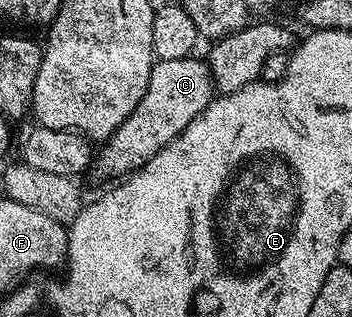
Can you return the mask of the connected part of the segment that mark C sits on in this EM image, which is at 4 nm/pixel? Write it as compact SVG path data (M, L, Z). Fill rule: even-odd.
M190 57L175 61L157 59L154 62L151 77L147 81L147 91L143 93L143 97L137 108L131 113L131 117L127 117L127 121L123 121L123 125L119 125L119 129L115 129L115 133L111 133L111 137L100 144L91 164L92 174L97 174L101 179L113 179L109 181L117 181L122 177L132 175L147 161L151 161L151 157L155 157L155 153L159 153L167 144L175 141L175 137L179 137L179 133L183 133L183 129L187 129L187 125L191 125L191 121L195 121L195 117L199 117L199 113L203 113L203 109L207 109L207 105L215 97L215 88L208 62L204 58L197 58Z

